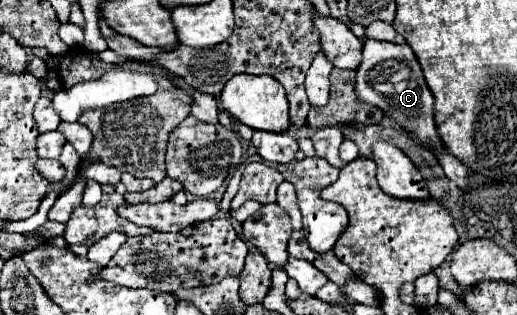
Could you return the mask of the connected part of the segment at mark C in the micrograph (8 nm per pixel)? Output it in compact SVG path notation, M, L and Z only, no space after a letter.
M369 39L363 47L363 61L357 69L355 93L363 101L383 109L387 117L395 119L413 139L417 139L425 147L433 151L443 149L443 143L437 135L433 121L433 105L435 105L433 95L425 83L419 61L415 59L415 53L407 43L397 45L397 43L383 43L377 39Z

